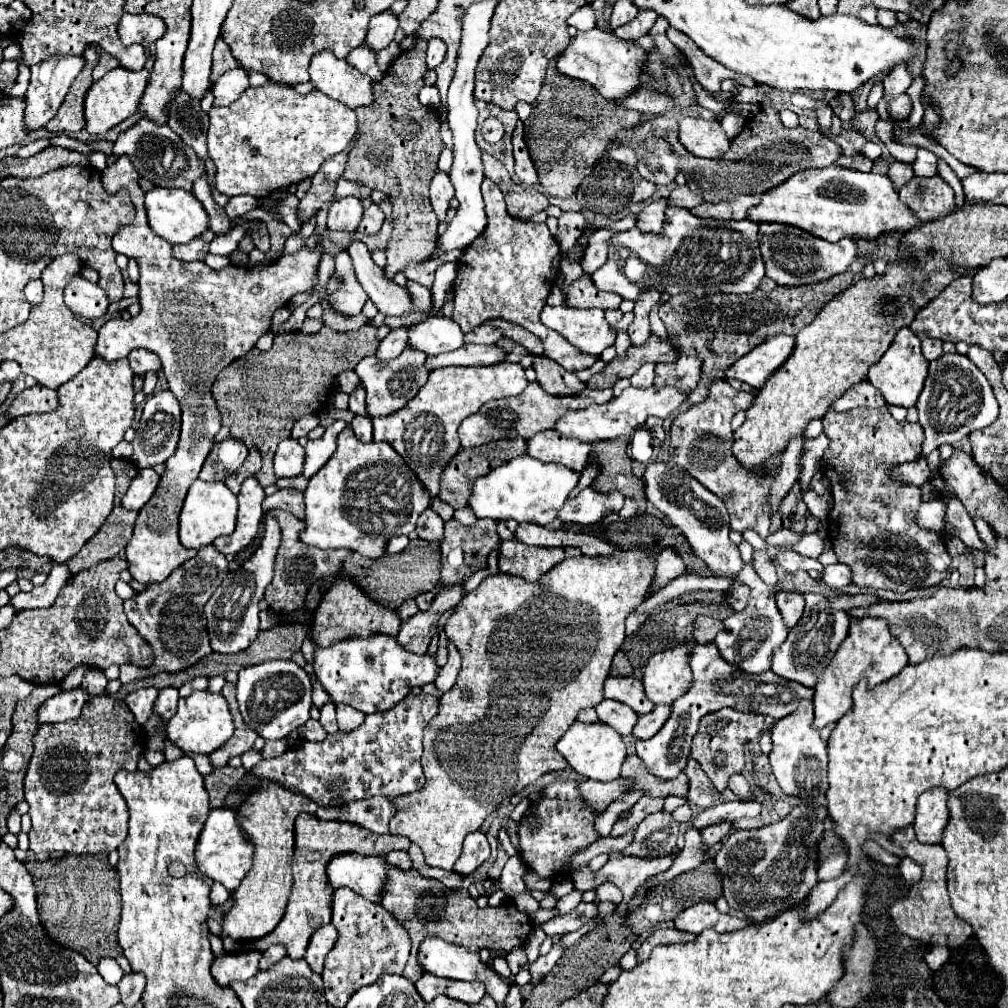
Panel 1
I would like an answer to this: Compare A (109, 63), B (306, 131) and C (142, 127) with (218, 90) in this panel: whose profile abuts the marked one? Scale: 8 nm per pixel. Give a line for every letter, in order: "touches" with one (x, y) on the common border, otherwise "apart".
A: apart
B: touches (233, 102)
C: apart

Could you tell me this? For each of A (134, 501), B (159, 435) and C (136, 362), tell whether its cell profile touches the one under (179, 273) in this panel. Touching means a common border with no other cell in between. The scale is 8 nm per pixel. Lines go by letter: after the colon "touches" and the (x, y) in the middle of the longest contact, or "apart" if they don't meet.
A: touches (152, 494)
B: touches (181, 422)
C: touches (147, 350)

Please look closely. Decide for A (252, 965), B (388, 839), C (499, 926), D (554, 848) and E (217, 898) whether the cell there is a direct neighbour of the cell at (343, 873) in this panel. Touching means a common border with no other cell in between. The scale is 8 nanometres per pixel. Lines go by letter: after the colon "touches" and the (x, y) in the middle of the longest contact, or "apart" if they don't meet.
A: apart
B: touches (359, 853)
C: touches (385, 876)
D: apart
E: apart

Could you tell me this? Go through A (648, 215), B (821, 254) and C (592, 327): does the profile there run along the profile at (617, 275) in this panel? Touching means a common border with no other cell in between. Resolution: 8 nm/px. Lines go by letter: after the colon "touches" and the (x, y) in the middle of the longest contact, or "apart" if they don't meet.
A: touches (646, 231)
B: touches (760, 250)
C: apart

